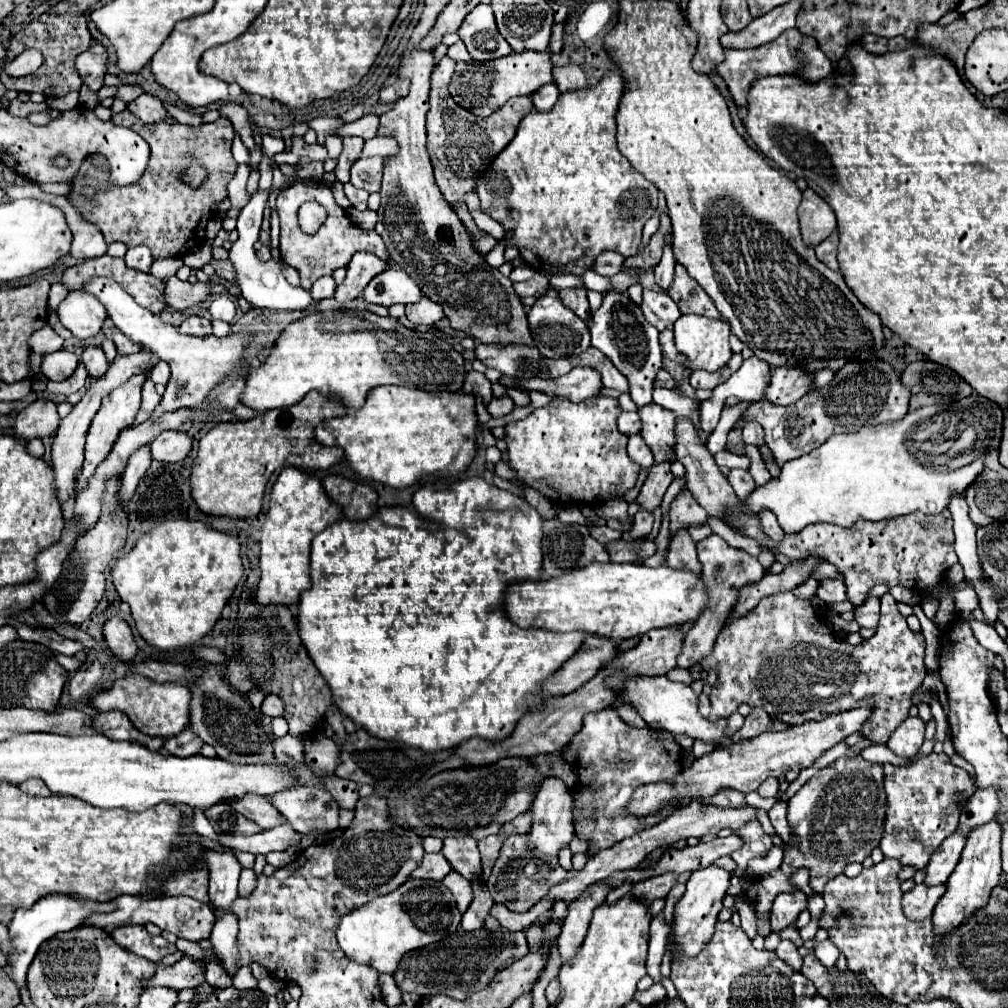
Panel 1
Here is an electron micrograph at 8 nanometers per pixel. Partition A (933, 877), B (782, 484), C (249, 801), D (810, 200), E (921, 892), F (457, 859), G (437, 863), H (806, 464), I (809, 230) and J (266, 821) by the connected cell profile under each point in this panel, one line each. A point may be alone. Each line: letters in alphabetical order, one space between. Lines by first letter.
A
B H
C J
D I
E
F
G

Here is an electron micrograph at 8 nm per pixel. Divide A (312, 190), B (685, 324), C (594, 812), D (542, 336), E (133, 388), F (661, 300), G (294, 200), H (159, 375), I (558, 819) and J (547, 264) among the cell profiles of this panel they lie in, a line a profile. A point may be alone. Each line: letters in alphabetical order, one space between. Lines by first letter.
A G
B
C
D
E
F
H
I
J

